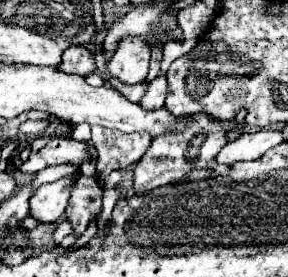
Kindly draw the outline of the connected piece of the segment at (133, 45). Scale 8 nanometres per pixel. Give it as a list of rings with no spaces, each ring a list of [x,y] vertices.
[[[121,39],[107,69],[127,85],[143,83],[149,71],[149,47],[145,39]]]

